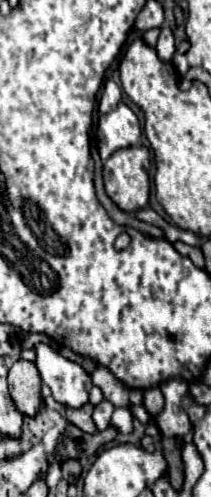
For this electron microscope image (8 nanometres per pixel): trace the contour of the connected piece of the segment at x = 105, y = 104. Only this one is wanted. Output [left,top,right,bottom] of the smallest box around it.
[99,80,121,114]

